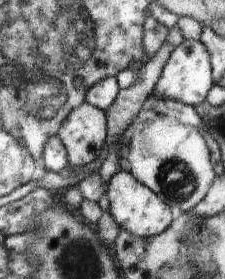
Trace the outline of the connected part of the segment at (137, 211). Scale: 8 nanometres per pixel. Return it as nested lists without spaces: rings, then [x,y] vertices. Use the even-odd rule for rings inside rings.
[[[118,170],[111,177],[105,190],[109,201],[109,210],[114,222],[121,229],[133,233],[138,238],[158,236],[173,222],[173,209],[163,201],[157,193],[152,192],[145,184],[137,179],[130,171]]]

